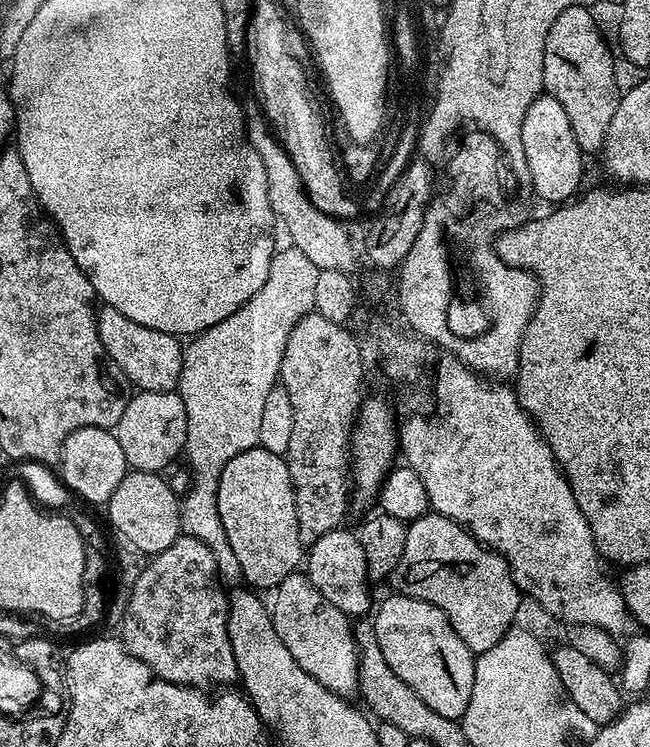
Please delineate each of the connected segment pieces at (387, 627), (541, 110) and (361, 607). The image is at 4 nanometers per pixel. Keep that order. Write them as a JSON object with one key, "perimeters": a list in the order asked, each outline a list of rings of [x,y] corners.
{"perimeters":[[[[391,595],[375,605],[370,620],[378,650],[382,650],[382,658],[386,658],[390,670],[394,670],[394,674],[402,678],[402,682],[406,682],[406,686],[410,686],[410,690],[414,690],[414,694],[418,694],[418,698],[422,698],[422,702],[434,710],[434,714],[460,720],[466,706],[470,706],[476,656],[466,642],[454,634],[454,626],[450,626],[446,614],[442,614],[438,606],[418,598]]],[[[541,94],[530,102],[526,116],[522,118],[522,150],[526,154],[526,175],[532,179],[535,199],[545,200],[548,206],[559,206],[571,201],[581,191],[580,179],[584,176],[586,156],[580,151],[574,130],[570,130],[570,118],[566,118],[566,110],[562,110],[562,102],[558,102],[558,98]]],[[[341,526],[330,530],[330,534],[322,534],[318,542],[314,542],[306,552],[306,575],[308,580],[330,602],[330,606],[338,606],[342,614],[349,618],[364,618],[373,611],[374,599],[368,593],[370,581],[366,554],[362,554],[362,542],[355,531],[347,532],[347,527]]]]}

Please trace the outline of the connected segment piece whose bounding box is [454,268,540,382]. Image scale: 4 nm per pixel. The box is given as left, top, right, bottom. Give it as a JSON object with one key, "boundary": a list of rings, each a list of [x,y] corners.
{"boundary":[[[512,268],[512,276],[496,276],[496,284],[492,284],[492,304],[496,304],[496,328],[492,328],[492,332],[488,332],[484,340],[476,340],[476,344],[456,344],[454,355],[466,367],[482,376],[495,378],[500,382],[515,377],[520,365],[520,343],[539,300],[540,285],[531,272]]]}

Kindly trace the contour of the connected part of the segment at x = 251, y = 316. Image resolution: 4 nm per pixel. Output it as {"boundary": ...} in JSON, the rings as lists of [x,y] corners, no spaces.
{"boundary":[[[291,246],[283,248],[272,253],[270,274],[266,274],[262,290],[258,290],[254,298],[234,310],[230,318],[222,318],[222,322],[210,326],[204,332],[197,332],[183,349],[178,391],[186,406],[186,442],[183,455],[188,456],[190,483],[180,501],[180,530],[183,535],[198,538],[206,542],[206,546],[210,546],[221,581],[225,585],[232,584],[231,586],[239,585],[244,580],[244,575],[238,557],[234,555],[234,550],[230,550],[230,542],[222,526],[222,514],[218,514],[218,482],[230,458],[238,458],[238,454],[255,448],[260,443],[258,430],[262,430],[262,409],[266,394],[270,394],[270,390],[277,387],[282,354],[286,350],[290,330],[294,330],[294,326],[307,312],[313,311],[315,283],[320,273],[320,268],[302,250]]]}

